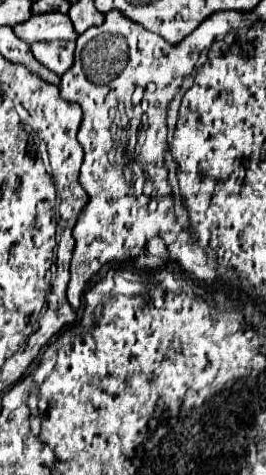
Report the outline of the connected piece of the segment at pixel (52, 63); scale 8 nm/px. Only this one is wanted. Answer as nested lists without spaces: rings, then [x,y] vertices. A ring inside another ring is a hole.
[[[34,43],[32,53],[56,75],[64,75],[74,65],[74,43]]]

